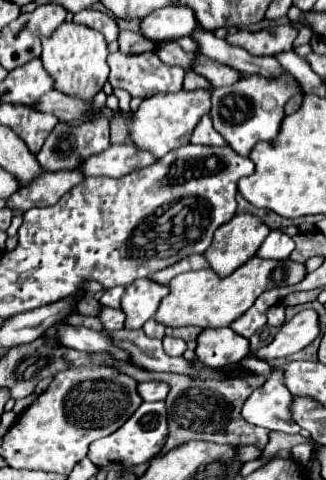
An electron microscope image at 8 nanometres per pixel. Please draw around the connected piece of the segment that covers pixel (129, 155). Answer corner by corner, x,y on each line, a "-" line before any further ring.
133,143
111,145
100,154
93,155
81,165
83,173
89,175
105,175
105,177
125,177
135,169
145,169
153,165
157,157
149,151
135,147

